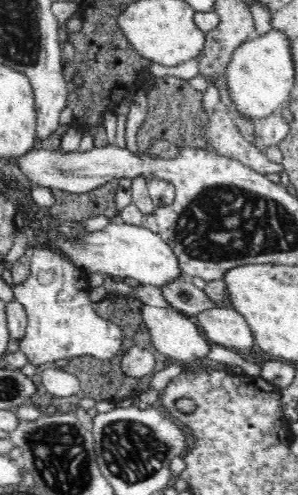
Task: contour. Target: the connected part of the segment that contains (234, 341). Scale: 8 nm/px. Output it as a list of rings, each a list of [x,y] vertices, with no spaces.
[[[231,308],[204,311],[197,316],[197,322],[214,347],[224,346],[236,352],[256,348],[245,319]]]

